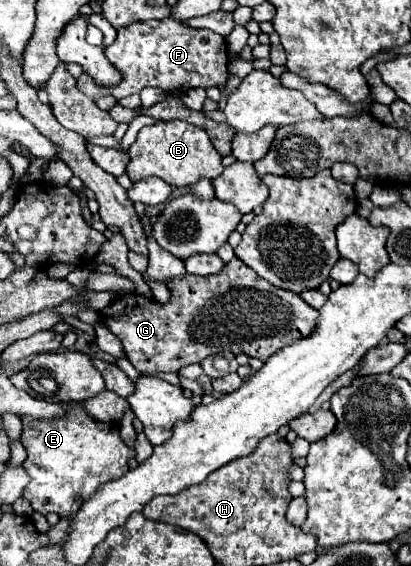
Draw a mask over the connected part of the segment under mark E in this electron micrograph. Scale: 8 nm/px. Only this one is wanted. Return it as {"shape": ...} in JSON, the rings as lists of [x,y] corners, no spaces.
{"shape":[[[69,402],[67,406],[71,406],[71,410],[67,410],[67,414],[63,414],[63,418],[33,418],[27,426],[23,426],[21,444],[27,452],[23,468],[27,470],[27,474],[31,478],[31,482],[23,490],[23,498],[39,514],[55,512],[59,516],[67,516],[67,514],[77,512],[81,508],[81,504],[87,502],[101,484],[127,474],[127,470],[129,470],[127,460],[135,456],[135,450],[129,448],[121,440],[117,424],[93,420],[91,414],[87,414],[87,410],[83,410],[81,402]]]}

